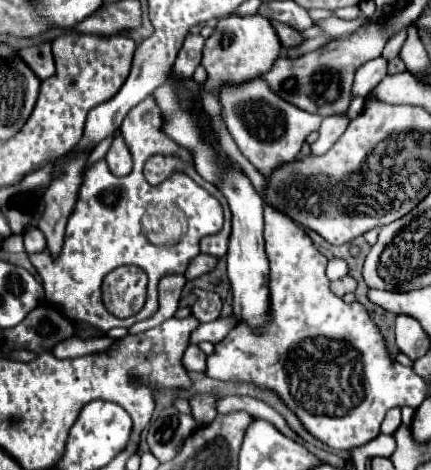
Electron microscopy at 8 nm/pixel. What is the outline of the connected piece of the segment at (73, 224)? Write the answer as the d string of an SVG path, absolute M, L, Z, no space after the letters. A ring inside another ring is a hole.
M147 97L127 113L119 133L133 157L131 175L127 175L127 179L113 177L105 159L99 159L83 175L77 205L67 221L61 253L57 257L53 257L49 249L41 253L29 253L33 267L43 279L45 299L57 305L67 319L89 323L105 333L113 327L129 329L133 323L149 319L157 309L159 279L171 273L185 273L189 259L199 255L201 237L219 233L223 227L223 209L219 201L211 199L211 195L183 171L171 173L169 179L159 185L149 185L145 181L143 165L155 153L177 153L179 157L191 161L189 151L175 145L165 137L165 133L161 133L161 117L153 97ZM159 203L163 207L149 207L145 213L145 205ZM171 205L185 211L187 221L183 221L183 215L171 209ZM121 265L143 267L148 276L145 307L131 319L113 317L101 303L103 277Z

